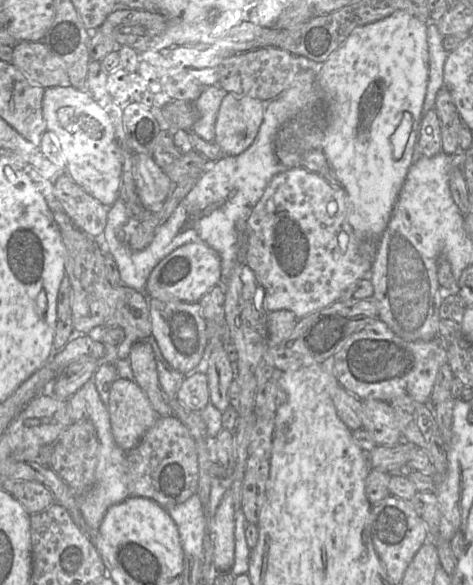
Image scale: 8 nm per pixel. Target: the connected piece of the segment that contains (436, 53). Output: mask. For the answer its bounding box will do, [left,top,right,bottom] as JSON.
[422,21,448,115]

